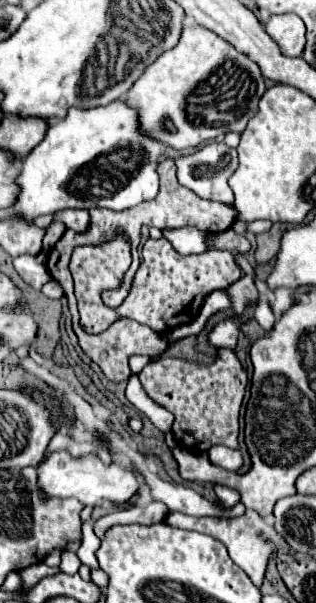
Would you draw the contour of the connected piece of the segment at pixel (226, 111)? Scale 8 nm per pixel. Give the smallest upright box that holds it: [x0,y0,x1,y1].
[126,25,264,149]

